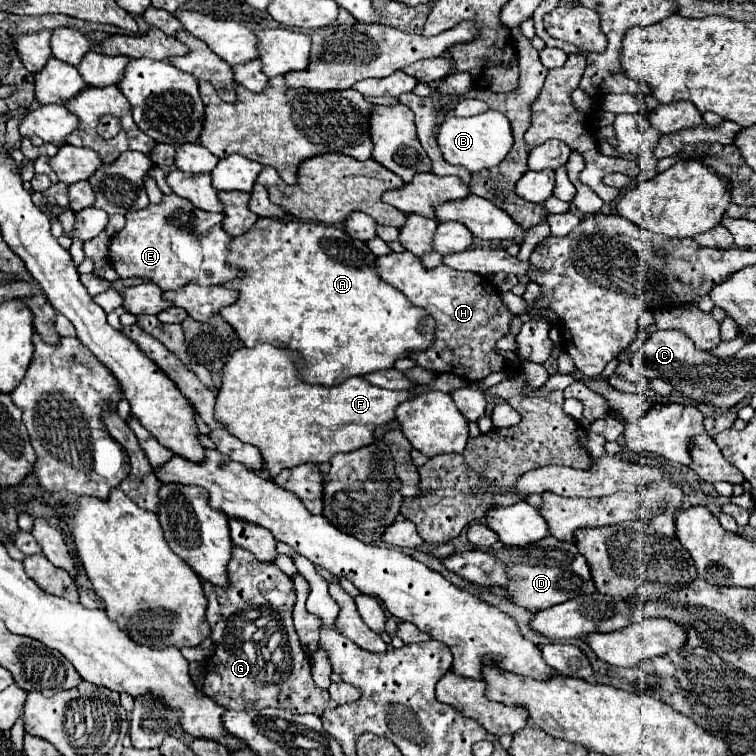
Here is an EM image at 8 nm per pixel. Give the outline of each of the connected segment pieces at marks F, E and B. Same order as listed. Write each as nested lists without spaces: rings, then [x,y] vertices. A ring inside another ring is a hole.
[[[258,343],[252,349],[242,347],[228,357],[222,375],[222,387],[218,389],[216,397],[214,415],[224,421],[228,433],[260,449],[272,479],[276,479],[278,473],[286,467],[296,467],[300,463],[324,463],[338,451],[346,453],[370,445],[374,441],[374,431],[394,421],[396,407],[414,397],[410,391],[390,391],[376,387],[364,377],[348,377],[332,387],[308,385],[298,377],[300,363],[302,359],[298,353],[274,347],[270,343]]]
[[[166,195],[162,203],[148,205],[146,209],[134,211],[126,215],[126,227],[112,237],[110,243],[110,263],[116,269],[118,277],[138,277],[138,279],[150,279],[160,285],[162,291],[178,289],[190,281],[198,281],[198,285],[222,285],[236,277],[242,277],[242,269],[228,267],[228,245],[232,237],[222,227],[224,215],[222,213],[208,213],[198,207],[194,207],[188,199],[182,199],[178,195]]]
[[[488,109],[486,113],[474,117],[450,117],[440,125],[438,131],[438,145],[444,159],[450,165],[462,165],[470,173],[488,169],[492,165],[502,163],[502,159],[512,149],[512,129],[510,121],[502,117],[502,113]]]

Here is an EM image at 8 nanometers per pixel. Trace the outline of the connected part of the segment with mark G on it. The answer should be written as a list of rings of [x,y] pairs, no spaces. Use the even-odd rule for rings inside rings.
[[[234,545],[228,563],[228,587],[218,587],[210,581],[202,581],[202,587],[208,599],[206,621],[210,625],[210,639],[214,641],[214,653],[210,657],[214,667],[212,671],[206,671],[202,685],[206,697],[224,709],[234,711],[282,707],[292,713],[322,715],[332,707],[328,691],[318,689],[312,681],[310,661],[306,659],[292,625],[296,593],[288,575],[284,575],[274,563],[258,561],[248,549]],[[276,651],[282,653],[280,663],[288,667],[274,665]]]

